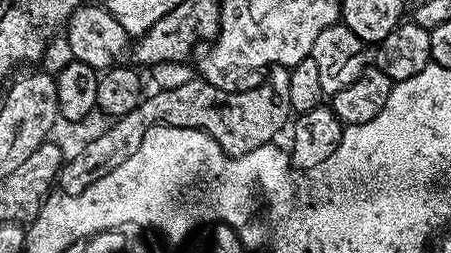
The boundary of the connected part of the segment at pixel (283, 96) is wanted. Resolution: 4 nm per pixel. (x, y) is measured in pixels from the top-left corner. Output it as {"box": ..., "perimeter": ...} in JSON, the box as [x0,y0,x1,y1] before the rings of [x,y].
{"box":[56,66,292,196],"perimeter":[[[275,66],[266,76],[266,82],[262,80],[257,83],[258,94],[247,94],[244,88],[239,89],[238,92],[242,95],[242,98],[222,98],[222,94],[214,94],[214,86],[212,84],[202,81],[201,77],[198,76],[191,77],[188,84],[180,84],[180,88],[158,90],[154,92],[151,98],[150,95],[143,97],[139,106],[132,108],[132,112],[128,112],[122,118],[113,119],[109,123],[111,126],[103,134],[96,135],[71,162],[69,159],[63,165],[56,179],[57,189],[68,193],[69,196],[79,196],[80,192],[87,190],[93,182],[108,176],[108,172],[120,168],[120,164],[124,164],[124,160],[128,160],[132,156],[132,152],[136,152],[136,148],[140,148],[140,140],[144,136],[144,132],[148,132],[148,128],[153,126],[179,126],[180,128],[203,130],[208,136],[212,136],[212,140],[216,140],[216,144],[220,144],[220,148],[225,154],[230,154],[233,158],[239,158],[256,148],[273,143],[277,139],[274,137],[285,126],[287,129],[288,123],[292,118],[290,101],[288,100],[290,72],[285,66]]]}

